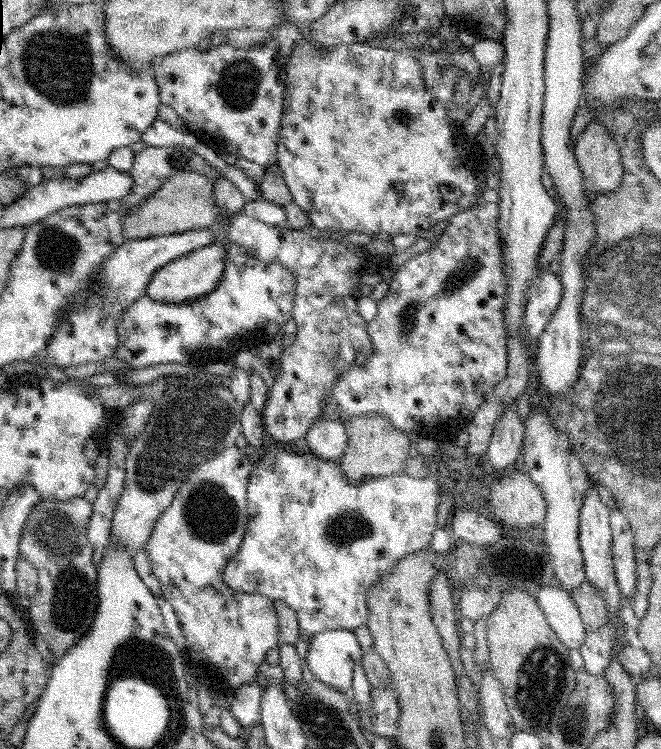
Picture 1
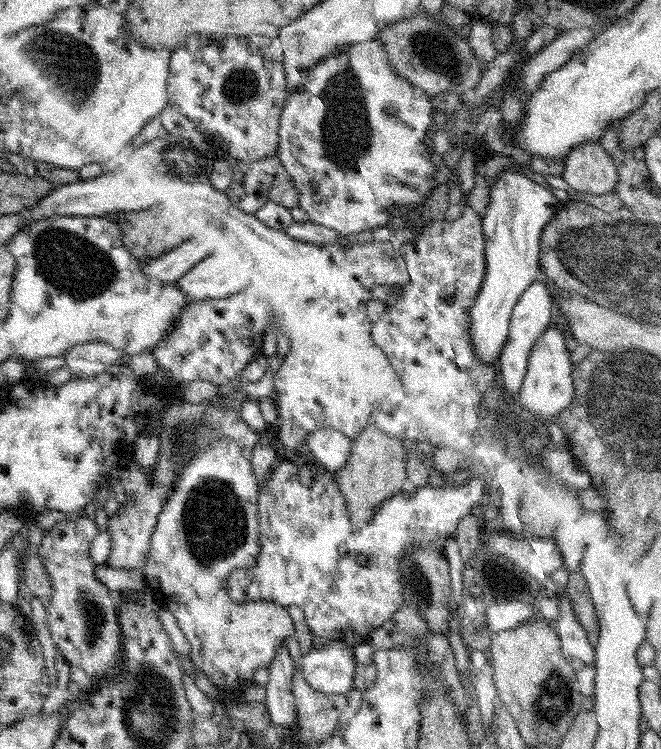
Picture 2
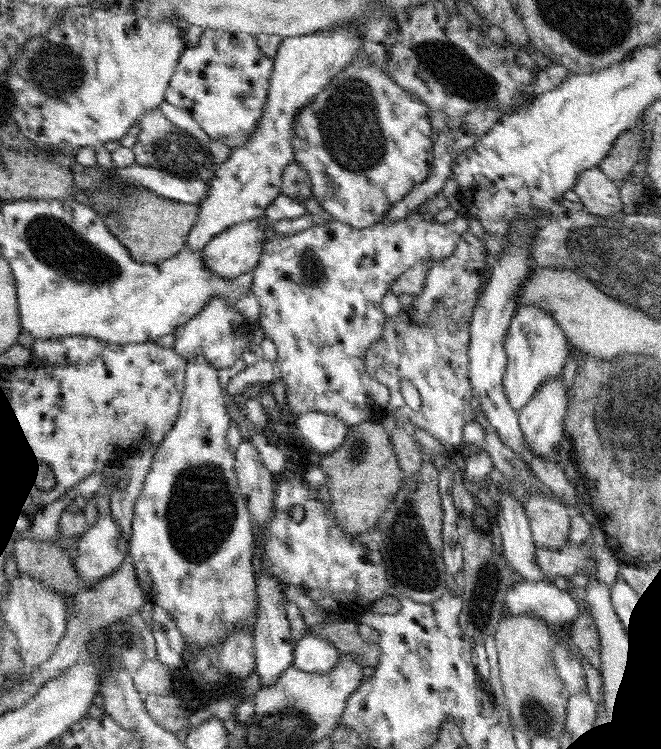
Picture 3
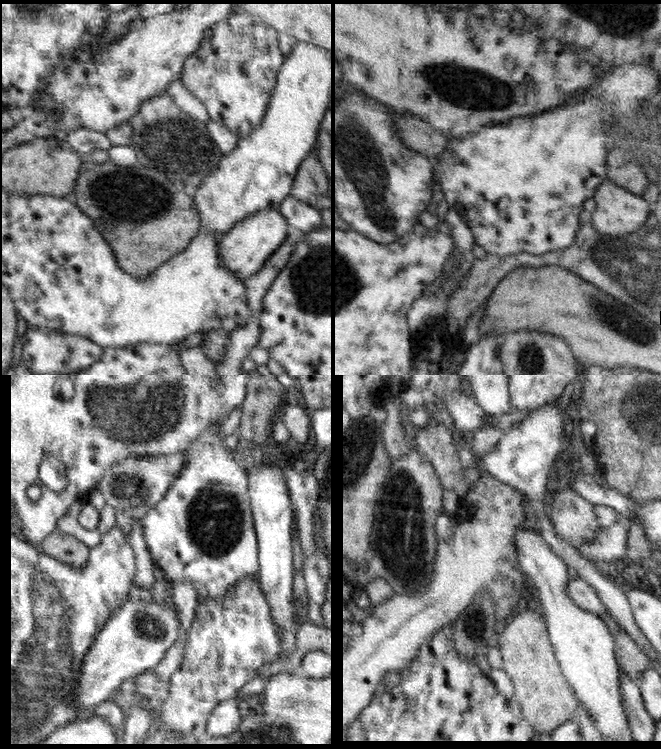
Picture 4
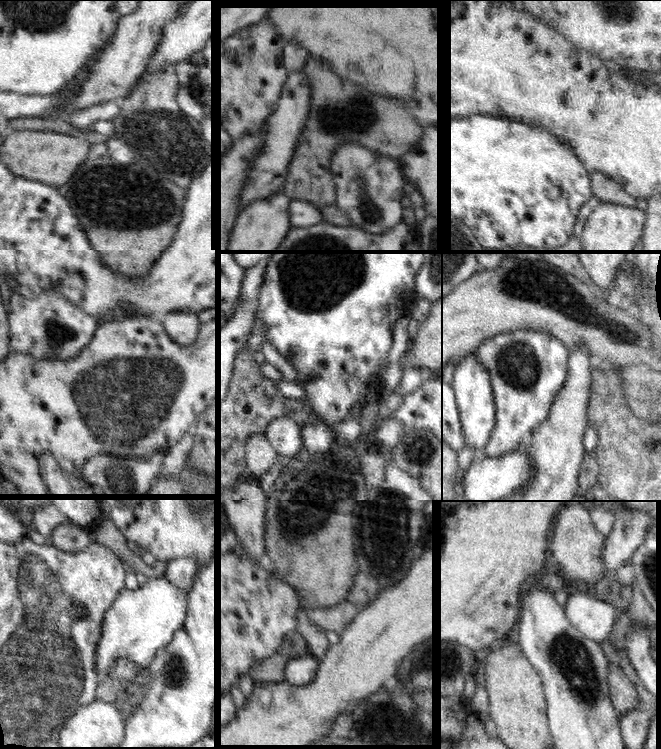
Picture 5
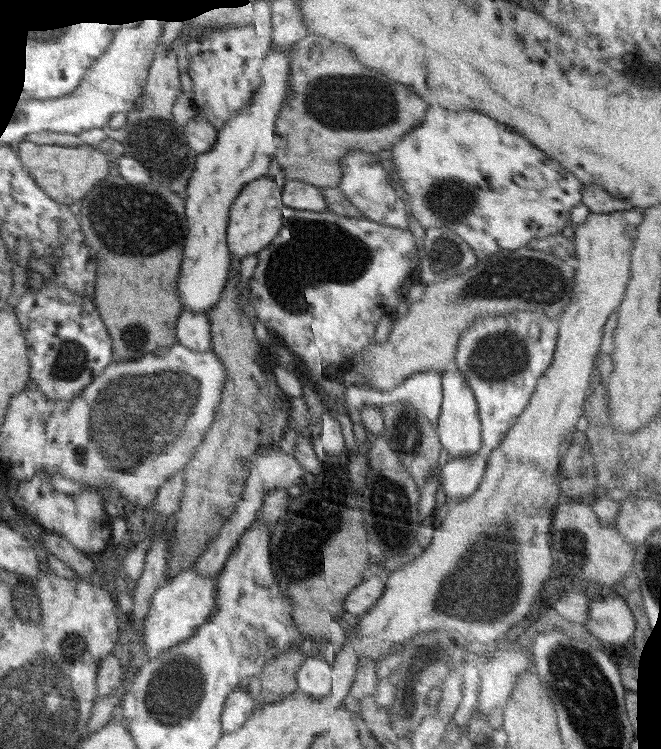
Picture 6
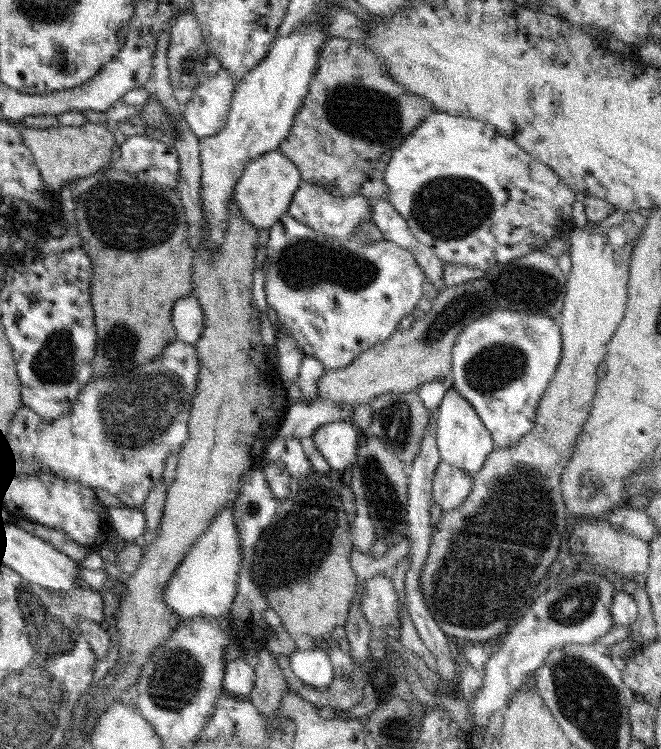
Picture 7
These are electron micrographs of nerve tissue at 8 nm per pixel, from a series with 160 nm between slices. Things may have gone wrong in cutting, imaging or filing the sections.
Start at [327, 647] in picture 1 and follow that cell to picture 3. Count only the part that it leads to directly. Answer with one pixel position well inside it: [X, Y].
[315, 656]

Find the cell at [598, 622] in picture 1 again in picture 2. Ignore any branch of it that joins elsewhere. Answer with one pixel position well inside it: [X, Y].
[578, 589]

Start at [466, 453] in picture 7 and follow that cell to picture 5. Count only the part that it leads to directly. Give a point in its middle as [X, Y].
[473, 388]

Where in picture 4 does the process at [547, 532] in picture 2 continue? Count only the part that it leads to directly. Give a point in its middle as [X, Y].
[574, 520]

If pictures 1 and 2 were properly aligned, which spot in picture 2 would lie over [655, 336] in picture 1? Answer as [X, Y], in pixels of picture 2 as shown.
[648, 326]

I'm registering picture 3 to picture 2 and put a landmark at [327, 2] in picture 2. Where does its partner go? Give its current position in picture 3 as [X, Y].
[337, 8]

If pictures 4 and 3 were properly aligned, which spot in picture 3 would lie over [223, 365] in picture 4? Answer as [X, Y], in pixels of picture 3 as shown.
[222, 351]

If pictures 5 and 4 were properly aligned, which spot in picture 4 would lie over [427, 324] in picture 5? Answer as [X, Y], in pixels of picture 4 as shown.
[436, 330]

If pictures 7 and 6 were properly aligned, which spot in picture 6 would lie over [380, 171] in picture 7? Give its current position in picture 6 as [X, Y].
[375, 158]

